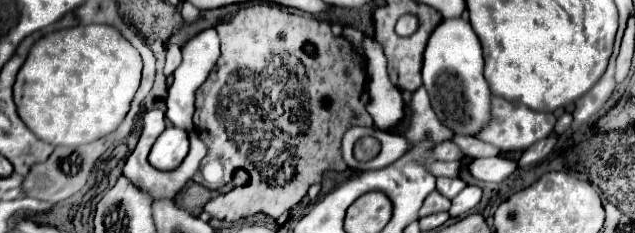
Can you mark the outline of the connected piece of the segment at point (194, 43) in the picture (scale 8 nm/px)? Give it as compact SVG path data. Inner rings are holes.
M206 29L206 31L198 33L196 37L192 37L182 47L182 63L174 71L174 81L172 81L170 89L168 89L168 99L166 99L166 105L168 105L166 117L172 121L174 127L180 127L184 131L190 131L194 127L192 125L192 115L194 115L194 95L196 95L196 89L206 81L206 77L212 71L212 67L216 65L218 57L220 57L220 43L218 43L216 29Z

